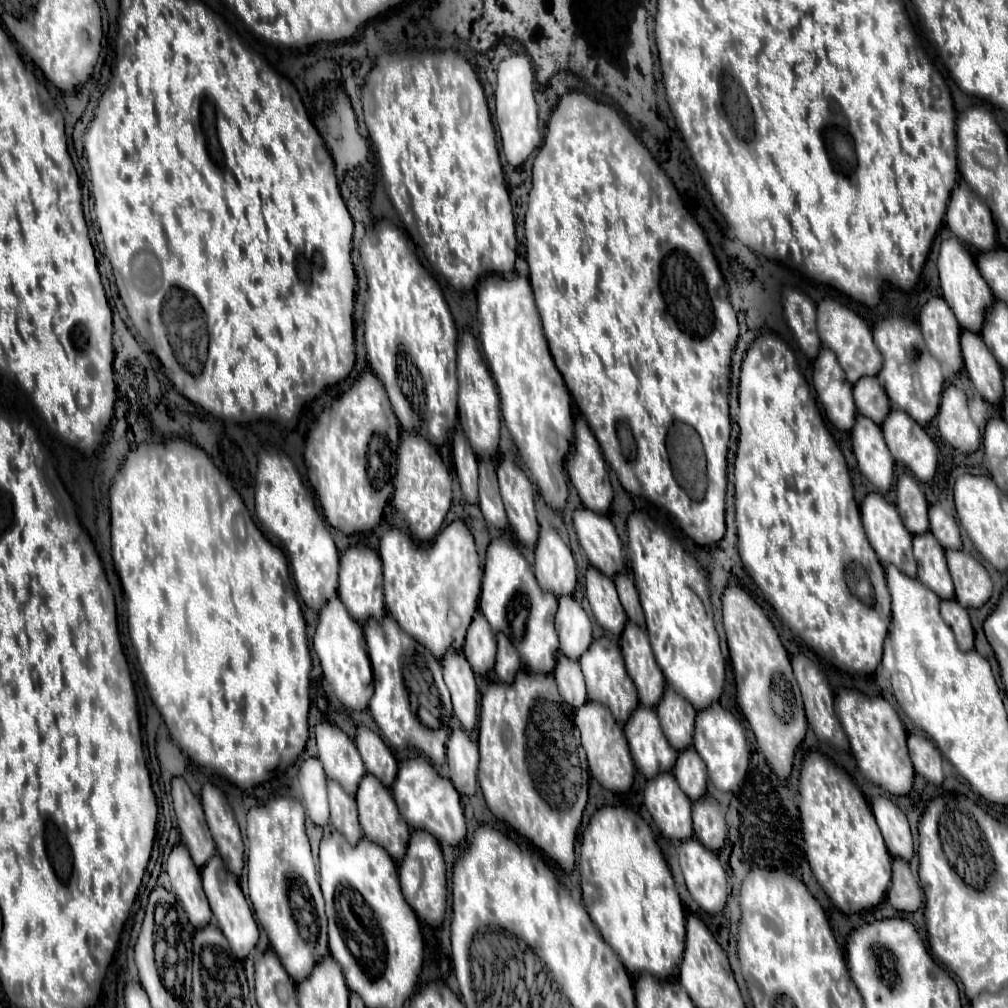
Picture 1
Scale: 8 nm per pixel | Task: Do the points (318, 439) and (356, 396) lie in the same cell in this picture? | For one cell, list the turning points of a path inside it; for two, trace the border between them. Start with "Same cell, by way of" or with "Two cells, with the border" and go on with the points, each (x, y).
Same cell, by way of (332, 418)

